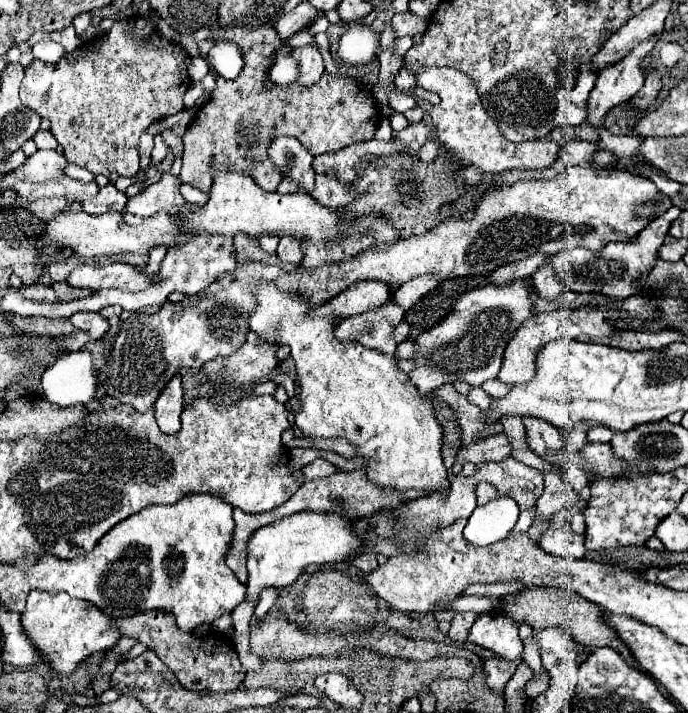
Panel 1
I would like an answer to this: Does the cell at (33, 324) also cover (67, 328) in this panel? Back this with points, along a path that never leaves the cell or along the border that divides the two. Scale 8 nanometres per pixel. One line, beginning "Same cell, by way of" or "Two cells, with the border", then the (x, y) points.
Same cell, by way of (50, 325)

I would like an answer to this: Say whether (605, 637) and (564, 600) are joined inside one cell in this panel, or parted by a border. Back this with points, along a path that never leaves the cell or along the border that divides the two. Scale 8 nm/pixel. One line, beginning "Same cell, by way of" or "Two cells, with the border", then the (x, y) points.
Same cell, by way of (569, 623)

